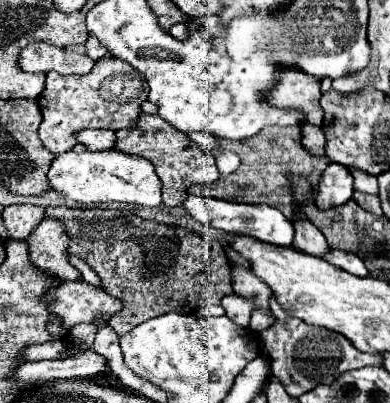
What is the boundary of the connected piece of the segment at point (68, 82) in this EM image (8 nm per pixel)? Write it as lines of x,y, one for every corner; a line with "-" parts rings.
106,56
98,60
90,74
86,76
62,76
50,72
46,76
46,88
38,96
38,104
42,110
42,124
40,124
40,140
44,146
54,154
68,152
76,142
74,134
84,128
134,128
140,106
148,98
148,82
146,78
136,72
128,62

